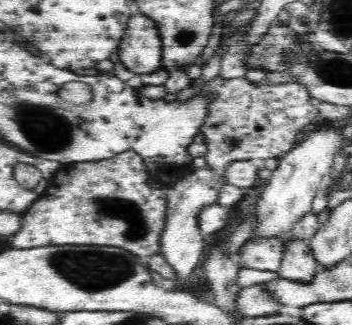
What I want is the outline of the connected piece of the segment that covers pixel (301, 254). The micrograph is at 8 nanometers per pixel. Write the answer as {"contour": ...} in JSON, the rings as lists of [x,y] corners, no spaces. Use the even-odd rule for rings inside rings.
{"contour":[[[281,235],[285,240],[282,262],[278,277],[308,284],[313,276],[324,267],[315,260],[308,240]]]}

